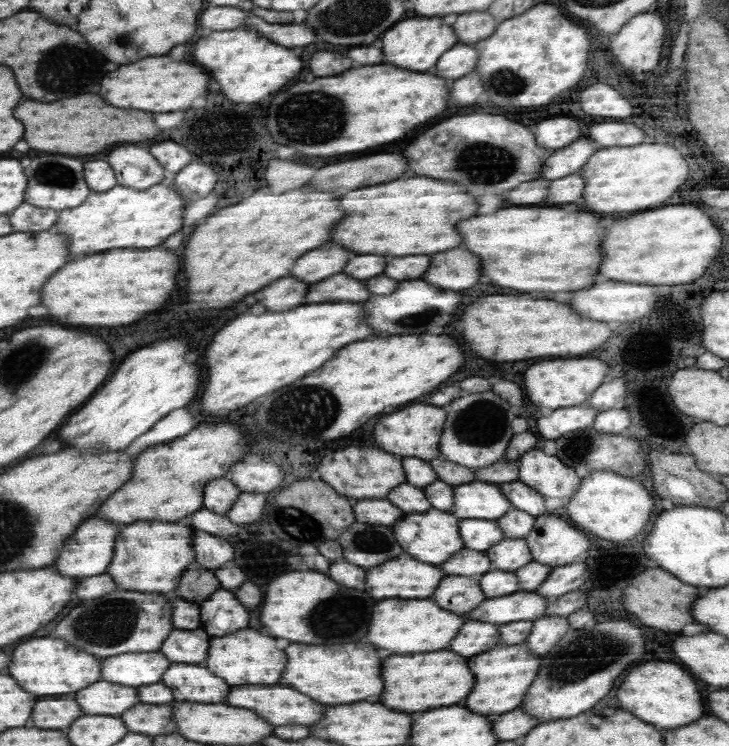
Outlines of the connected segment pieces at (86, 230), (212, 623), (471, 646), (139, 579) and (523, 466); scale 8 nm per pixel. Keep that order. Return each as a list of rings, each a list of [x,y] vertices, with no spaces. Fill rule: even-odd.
[[[167,180],[156,184],[156,188],[148,188],[146,192],[136,192],[126,185],[112,188],[112,192],[92,192],[88,200],[78,208],[63,210],[58,214],[58,224],[52,232],[64,234],[70,238],[68,252],[72,258],[98,254],[114,248],[154,248],[160,246],[168,236],[178,232],[182,224],[182,198]]]
[[[224,588],[211,594],[199,608],[202,630],[210,636],[226,636],[240,628],[246,628],[250,618],[250,614],[236,600],[236,596]]]
[[[464,622],[464,628],[460,628],[460,636],[452,640],[452,652],[470,658],[474,654],[486,652],[492,646],[500,644],[500,625],[488,624],[488,622]]]
[[[136,522],[118,528],[120,536],[116,536],[116,560],[112,560],[112,568],[108,568],[108,574],[114,578],[116,586],[136,592],[171,595],[186,566],[194,562],[190,526],[168,522]]]
[[[532,449],[517,458],[518,481],[531,485],[542,496],[558,498],[566,503],[580,486],[580,476],[556,455],[549,456]]]

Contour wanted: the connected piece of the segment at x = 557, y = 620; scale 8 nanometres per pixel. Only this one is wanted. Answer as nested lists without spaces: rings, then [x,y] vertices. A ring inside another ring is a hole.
[[[542,616],[533,621],[530,636],[526,639],[526,646],[544,656],[568,632],[570,624],[566,616]]]

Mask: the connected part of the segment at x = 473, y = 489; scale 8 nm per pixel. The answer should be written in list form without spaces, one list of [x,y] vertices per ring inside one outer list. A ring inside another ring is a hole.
[[[490,482],[459,484],[454,488],[454,500],[456,500],[456,504],[452,507],[451,513],[459,517],[460,520],[464,518],[482,518],[496,521],[512,508],[511,501],[504,496],[500,485],[490,484]]]

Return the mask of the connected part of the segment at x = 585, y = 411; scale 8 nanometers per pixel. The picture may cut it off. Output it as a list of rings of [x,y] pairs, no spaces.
[[[588,404],[557,408],[542,412],[536,419],[536,432],[544,440],[556,440],[563,434],[592,426],[598,410]]]

